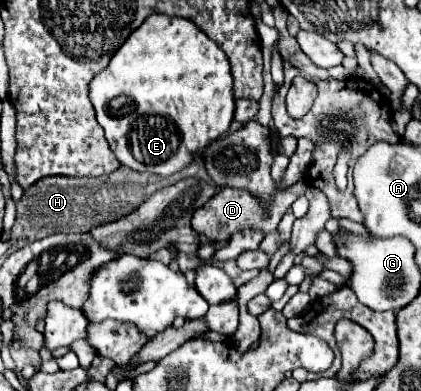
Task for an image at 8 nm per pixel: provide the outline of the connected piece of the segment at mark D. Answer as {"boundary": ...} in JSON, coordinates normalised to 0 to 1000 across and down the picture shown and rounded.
{"boundary":[[[708,463],[694,478],[660,488],[656,504],[651,504],[651,519],[646,519],[651,529],[641,529],[641,540],[622,540],[618,524],[613,524],[613,514],[589,488],[580,488],[580,483],[551,483],[551,478],[527,478],[508,504],[499,504],[489,514],[489,524],[480,524],[461,545],[456,581],[461,581],[461,591],[489,601],[508,621],[537,621],[537,616],[546,616],[546,606],[556,596],[580,591],[580,586],[613,586],[622,596],[646,596],[646,591],[656,591],[656,581],[660,581],[670,550],[679,545],[679,535],[703,514],[708,499],[717,499],[727,488],[727,478],[732,478],[727,463]]]}

